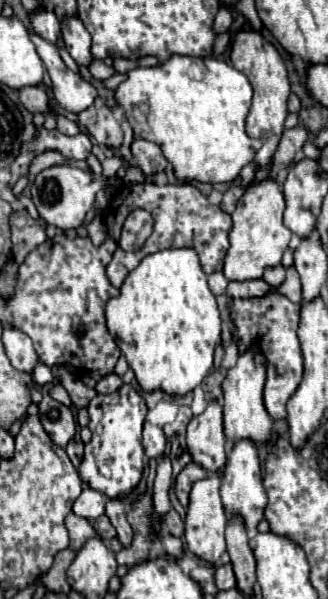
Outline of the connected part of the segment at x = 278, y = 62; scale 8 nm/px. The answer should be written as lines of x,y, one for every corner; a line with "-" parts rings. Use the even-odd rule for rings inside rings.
238,32
236,40
232,44
230,60
236,70
246,74
246,78
250,80
250,84
254,88
252,108
246,118
246,134
250,138
262,140
262,148
256,152
254,160
272,160
272,156
278,148
280,136
284,132
284,120
288,114
286,102
288,102
288,94
290,94
290,82
288,82
286,64
282,60
282,56
278,54
278,50
268,40
264,40
264,36
258,32

